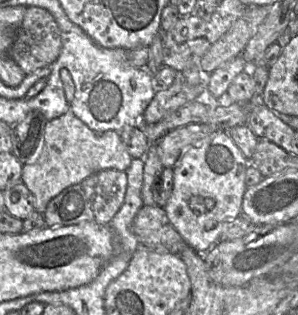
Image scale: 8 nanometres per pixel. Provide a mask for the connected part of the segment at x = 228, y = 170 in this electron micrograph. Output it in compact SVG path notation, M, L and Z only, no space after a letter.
M217 131L186 148L174 167L174 189L165 210L177 231L197 253L204 254L222 239L224 225L242 213L243 196L247 190L246 170L250 161L227 131Z

